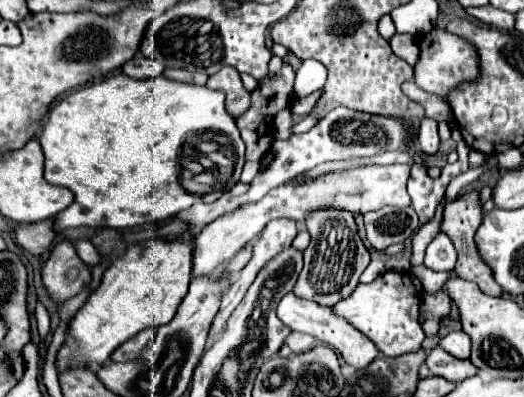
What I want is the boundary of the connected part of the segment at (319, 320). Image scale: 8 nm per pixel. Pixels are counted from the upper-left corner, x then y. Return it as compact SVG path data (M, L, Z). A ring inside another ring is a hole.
M293 292L281 298L281 302L277 304L277 316L287 328L297 332L307 332L317 340L325 342L327 346L331 346L333 350L337 350L337 354L341 354L343 360L351 364L355 370L367 368L379 356L379 348L367 336L361 336L361 332L357 332L351 324L345 324L345 320L337 320L337 316L331 314L331 308L323 308L313 300L297 298Z

